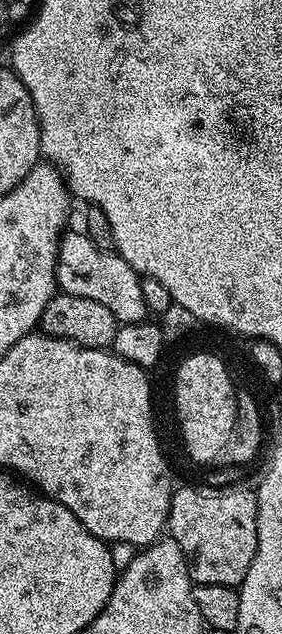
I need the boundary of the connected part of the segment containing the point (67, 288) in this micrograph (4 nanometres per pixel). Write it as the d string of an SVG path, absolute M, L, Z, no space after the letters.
M67 232L58 245L58 262L54 268L58 276L58 289L68 295L80 295L84 299L92 299L95 303L104 303L108 311L121 324L145 321L148 310L144 303L142 277L131 265L118 256L117 252L96 247L85 232Z

